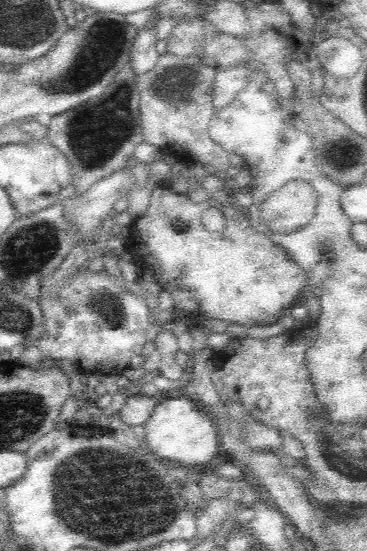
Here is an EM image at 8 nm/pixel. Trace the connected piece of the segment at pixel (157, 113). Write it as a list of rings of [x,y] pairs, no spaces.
[[[161,49],[161,55],[156,66],[144,74],[137,75],[139,117],[143,142],[162,149],[165,158],[175,159],[189,166],[198,165],[208,169],[211,174],[217,174],[224,179],[227,174],[226,170],[230,167],[229,153],[218,146],[209,135],[209,122],[215,111],[213,84],[216,73],[217,70],[204,64],[201,58],[174,56]]]

